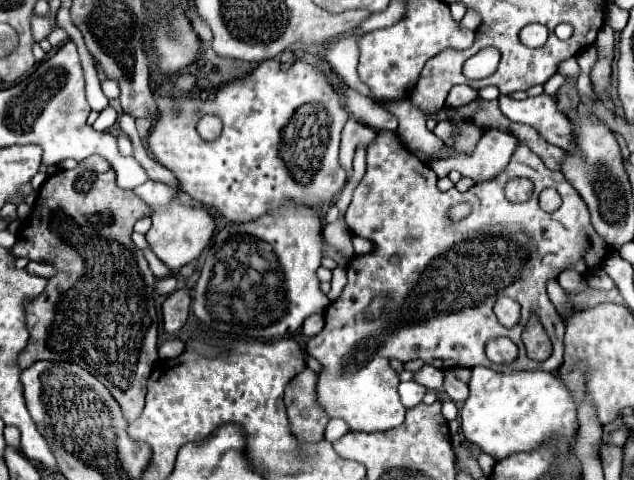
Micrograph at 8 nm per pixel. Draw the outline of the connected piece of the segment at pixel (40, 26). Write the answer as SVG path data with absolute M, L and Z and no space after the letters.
M33 17L31 27L33 27L33 37L35 37L35 41L39 43L41 39L47 39L47 35L49 35L53 29L57 29L57 27L59 27L59 23L57 23L57 19Z

